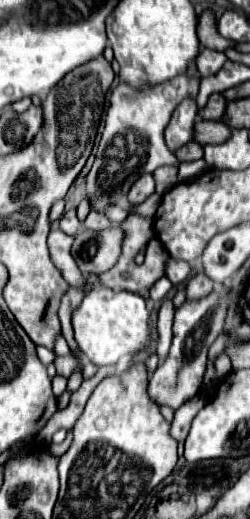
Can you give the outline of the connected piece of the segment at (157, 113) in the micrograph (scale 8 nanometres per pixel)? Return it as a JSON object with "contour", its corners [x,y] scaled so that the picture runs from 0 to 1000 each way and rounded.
{"contour":[[[700,146],[620,166],[588,162],[564,173],[532,173],[500,158],[476,158],[444,177],[420,250],[396,270],[372,324],[348,339],[348,382],[380,405],[412,405],[436,389],[500,389],[508,366],[556,339],[620,331],[636,320],[716,320],[700,297],[660,281],[652,250],[708,200],[748,185],[780,189],[788,173],[796,154],[748,146]]]}

